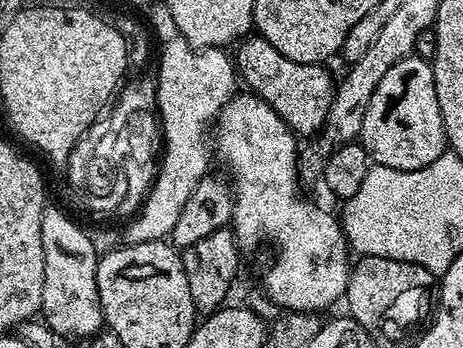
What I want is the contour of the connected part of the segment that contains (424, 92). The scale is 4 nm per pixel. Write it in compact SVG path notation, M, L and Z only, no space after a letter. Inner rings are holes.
M410 56L399 60L379 80L379 88L367 104L359 144L369 154L374 166L396 170L418 170L435 164L447 152L443 116L439 112L439 96L435 96L435 76L426 59Z

